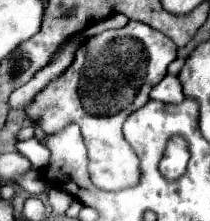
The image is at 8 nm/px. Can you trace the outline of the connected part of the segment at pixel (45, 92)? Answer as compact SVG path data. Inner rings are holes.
M130 20L120 30L106 30L102 34L96 34L88 38L74 56L74 62L46 88L40 90L40 94L32 100L32 104L26 106L26 114L32 124L36 124L46 134L56 134L60 128L68 126L68 122L78 122L86 140L88 156L90 156L90 178L92 182L102 190L124 190L130 186L136 186L140 180L140 166L138 156L130 148L130 144L124 140L122 124L126 118L142 108L148 102L148 94L160 78L164 78L168 64L176 58L176 44L158 30L150 28L148 24Z

